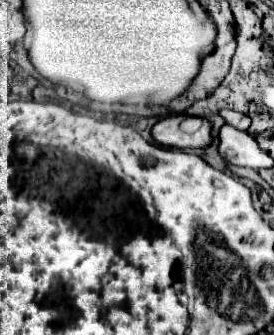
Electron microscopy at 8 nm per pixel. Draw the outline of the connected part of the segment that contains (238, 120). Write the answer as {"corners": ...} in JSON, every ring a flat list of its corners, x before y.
{"corners":[[223,109,223,111,219,111,219,115,225,119,225,123,233,125,235,129,243,129,243,131,247,131,249,125,251,125,251,119,249,119,245,113,237,113,237,111]]}

